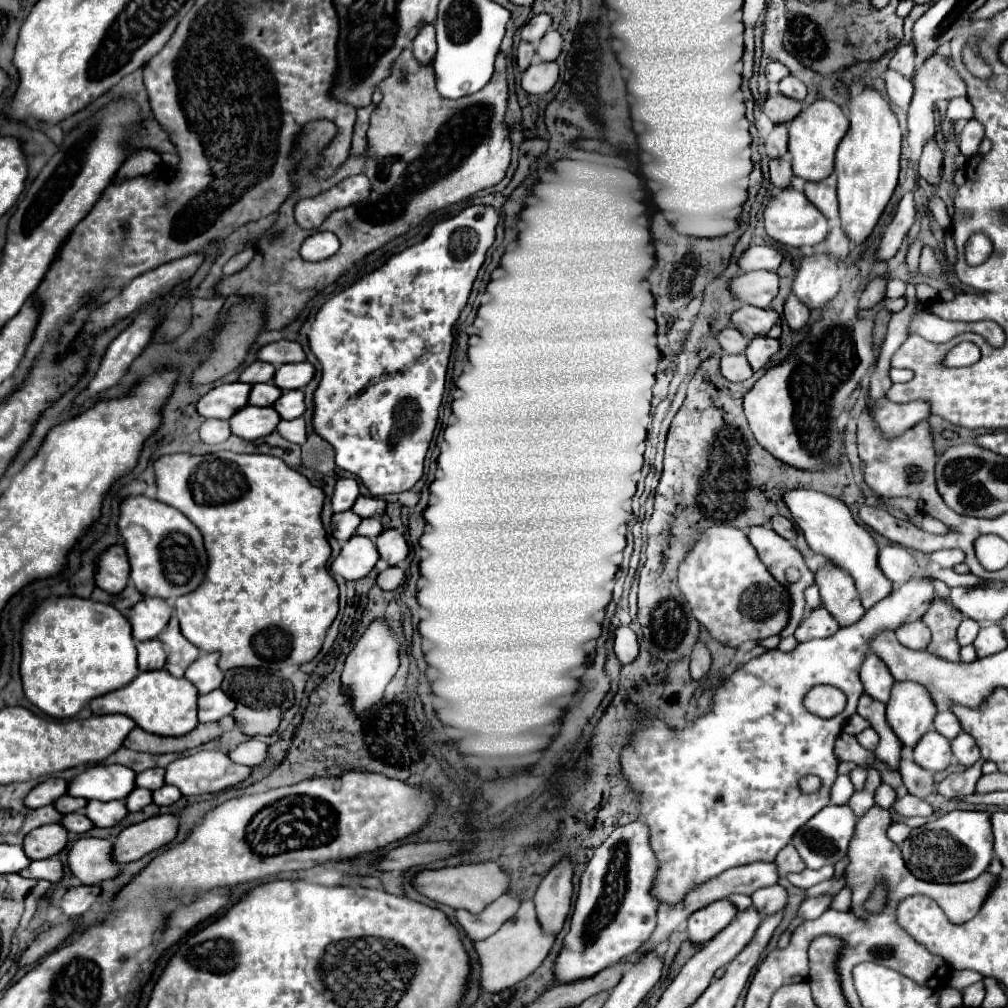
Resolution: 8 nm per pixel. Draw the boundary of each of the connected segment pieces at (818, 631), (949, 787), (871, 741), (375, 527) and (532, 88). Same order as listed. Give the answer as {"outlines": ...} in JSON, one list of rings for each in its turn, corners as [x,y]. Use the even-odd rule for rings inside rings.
{"outlines":[[[[817,607],[813,611],[807,611],[801,625],[795,631],[795,637],[799,643],[815,639],[815,637],[825,637],[825,635],[833,635],[839,629],[839,623],[827,613],[825,607]]],[[[981,761],[967,767],[965,771],[951,773],[949,777],[945,777],[937,785],[937,791],[947,799],[957,799],[957,797],[963,797],[963,795],[971,795],[971,793],[975,793],[975,783],[977,783],[979,777],[981,777]]],[[[865,729],[865,731],[861,731],[861,733],[857,735],[857,741],[859,741],[865,749],[873,751],[873,749],[877,747],[877,743],[879,743],[879,735],[877,735],[875,729]]],[[[377,517],[363,519],[361,525],[357,527],[357,535],[365,535],[365,537],[369,537],[369,539],[375,539],[381,531],[383,531],[383,527],[381,527],[381,523],[379,523]]],[[[537,63],[529,65],[529,69],[521,73],[521,87],[531,95],[543,95],[553,89],[557,79],[559,79],[557,63]]]]}

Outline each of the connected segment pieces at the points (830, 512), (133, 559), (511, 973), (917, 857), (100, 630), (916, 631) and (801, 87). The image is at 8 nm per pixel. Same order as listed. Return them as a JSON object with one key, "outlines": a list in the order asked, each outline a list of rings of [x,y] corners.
{"outlines":[[[[791,489],[791,491],[783,493],[783,501],[789,507],[795,525],[803,531],[809,547],[815,553],[827,557],[831,563],[845,569],[855,579],[855,585],[859,589],[865,609],[873,607],[877,601],[885,599],[887,593],[891,593],[891,581],[881,573],[881,569],[877,565],[879,549],[877,549],[871,533],[853,519],[851,511],[847,509],[847,505],[841,499],[829,497],[829,495],[825,495],[821,491],[813,491],[813,489]]],[[[129,495],[127,499],[123,499],[119,511],[121,513],[117,525],[119,533],[125,539],[125,549],[131,563],[131,579],[141,595],[169,599],[169,597],[181,597],[199,587],[207,569],[207,553],[199,529],[183,513],[173,509],[171,505],[165,505],[157,499],[149,499],[145,495]]],[[[531,899],[523,901],[513,919],[505,921],[503,927],[497,933],[493,933],[491,937],[475,943],[475,949],[479,953],[479,963],[481,963],[483,991],[499,993],[499,991],[523,981],[525,977],[529,977],[543,963],[553,941],[555,941],[555,937],[549,937],[539,925],[533,901]]],[[[951,811],[923,827],[911,829],[911,835],[899,845],[907,869],[921,881],[963,883],[987,871],[993,855],[993,835],[989,813]]],[[[47,597],[27,617],[21,629],[21,665],[25,697],[53,719],[77,715],[93,697],[131,683],[137,669],[137,649],[129,621],[107,603],[81,597]]],[[[913,621],[913,623],[901,625],[895,633],[897,633],[899,643],[909,649],[925,649],[929,645],[929,637],[931,637],[931,633],[923,621]]],[[[787,75],[787,77],[783,77],[783,79],[779,81],[779,91],[781,91],[783,95],[787,95],[787,97],[797,99],[797,101],[803,101],[805,95],[807,95],[805,83],[799,81],[799,79],[793,77],[793,75]]]]}

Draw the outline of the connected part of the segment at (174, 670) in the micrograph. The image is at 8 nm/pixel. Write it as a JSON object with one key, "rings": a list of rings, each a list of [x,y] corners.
{"rings":[[[175,615],[169,619],[169,625],[159,633],[159,641],[165,645],[165,653],[167,653],[165,669],[175,677],[183,677],[191,661],[199,657],[199,649],[181,635]]]}

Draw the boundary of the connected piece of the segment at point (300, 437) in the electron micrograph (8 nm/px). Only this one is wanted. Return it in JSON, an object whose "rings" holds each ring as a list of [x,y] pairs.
{"rings":[[[297,417],[293,421],[281,419],[275,431],[291,443],[299,443],[299,445],[305,443],[305,419],[303,417]]]}

